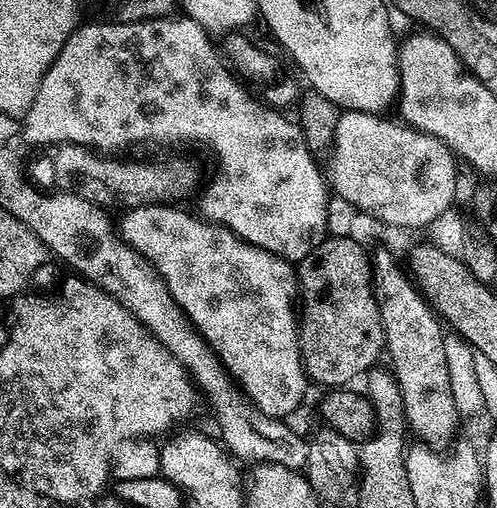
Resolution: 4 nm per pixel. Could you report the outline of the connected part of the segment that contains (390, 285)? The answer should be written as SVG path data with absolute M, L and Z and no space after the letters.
M379 250L376 254L374 251L371 280L383 321L385 354L386 357L391 357L389 366L401 388L401 400L405 404L410 433L414 437L416 434L419 437L416 439L431 450L446 451L456 441L454 438L459 430L461 416L457 412L457 404L453 404L453 392L449 392L449 366L445 364L445 335L442 330L444 327L428 301L405 275L404 269L395 263L395 258L389 251Z

